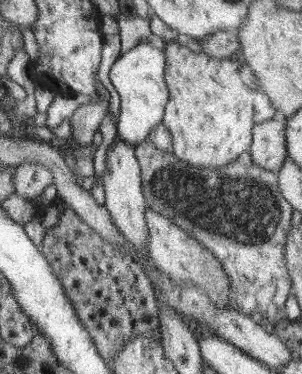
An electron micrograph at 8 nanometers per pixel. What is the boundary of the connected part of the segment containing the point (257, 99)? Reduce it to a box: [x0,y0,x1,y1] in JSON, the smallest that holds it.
[163,40,278,169]

